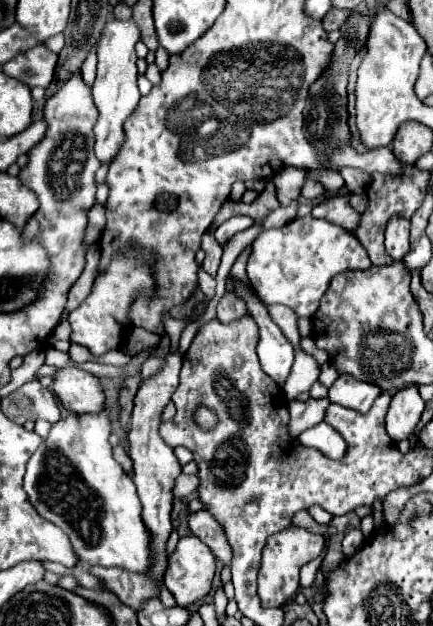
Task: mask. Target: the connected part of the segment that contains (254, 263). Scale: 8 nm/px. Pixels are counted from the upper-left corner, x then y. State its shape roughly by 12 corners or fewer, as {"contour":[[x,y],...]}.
{"contour":[[337,224],[263,230],[247,276],[265,304],[315,314],[335,274],[371,266]]}

